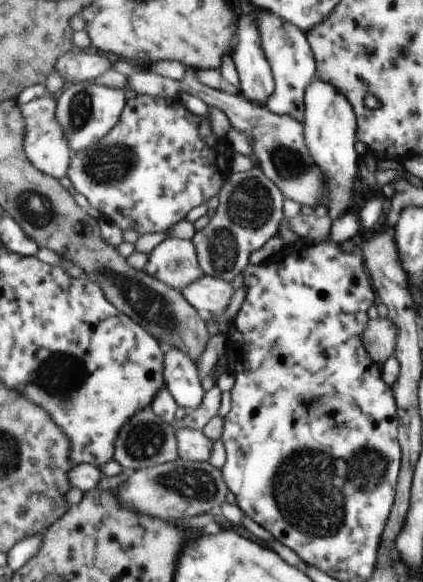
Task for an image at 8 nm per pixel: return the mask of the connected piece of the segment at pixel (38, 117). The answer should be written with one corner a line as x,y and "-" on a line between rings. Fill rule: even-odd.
46,94
45,96
21,104
24,116
27,118
26,150
32,162
50,176
62,179
70,173
74,158
74,150
70,146
70,138
58,118
58,95

